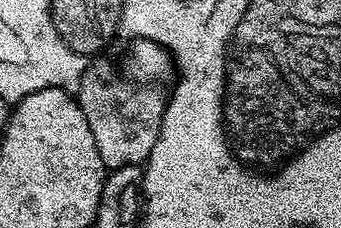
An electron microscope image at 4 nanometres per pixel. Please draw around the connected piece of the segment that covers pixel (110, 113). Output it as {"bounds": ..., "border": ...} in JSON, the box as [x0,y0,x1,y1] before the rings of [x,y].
{"bounds":[77,39,173,170],"border":[[[136,39],[132,44],[135,45],[128,50],[127,61],[123,64],[123,76],[110,76],[109,73],[98,72],[95,66],[91,66],[83,73],[77,89],[77,99],[85,114],[85,122],[89,122],[89,130],[93,130],[93,142],[97,142],[97,154],[101,154],[101,162],[108,170],[134,164],[146,165],[149,154],[157,142],[161,118],[167,109],[169,92],[166,87],[163,89],[163,84],[170,85],[173,80],[172,53],[152,40]]]}

